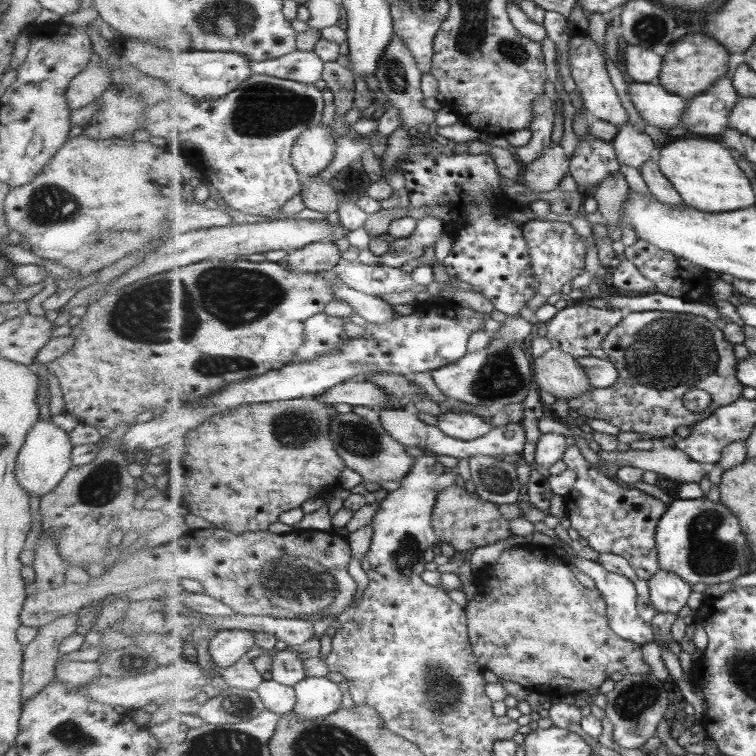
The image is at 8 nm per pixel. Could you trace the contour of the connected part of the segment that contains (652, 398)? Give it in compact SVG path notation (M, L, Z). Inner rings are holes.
M644 311L629 312L628 316L610 333L604 341L604 350L620 369L621 377L613 388L596 388L583 394L580 398L569 400L571 411L581 416L608 420L624 432L636 432L651 438L677 439L676 430L680 426L693 428L710 418L720 408L734 404L744 396L743 382L739 379L739 362L736 356L736 343L725 334L722 325L696 314L678 314L678 312ZM705 389L712 394L713 403L704 412L694 412L684 406L684 396L688 390Z

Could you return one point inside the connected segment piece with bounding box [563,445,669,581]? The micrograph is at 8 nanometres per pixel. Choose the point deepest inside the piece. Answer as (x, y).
(610, 518)

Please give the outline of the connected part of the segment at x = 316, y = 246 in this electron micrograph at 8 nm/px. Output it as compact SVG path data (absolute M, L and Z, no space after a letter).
M316 242L303 249L289 252L285 261L286 266L292 271L319 273L334 270L342 259L343 254L334 242Z

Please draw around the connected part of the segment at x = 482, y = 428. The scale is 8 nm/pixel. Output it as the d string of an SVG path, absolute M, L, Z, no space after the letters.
M446 412L438 418L438 425L452 438L470 442L491 433L495 427L484 417L474 413Z

